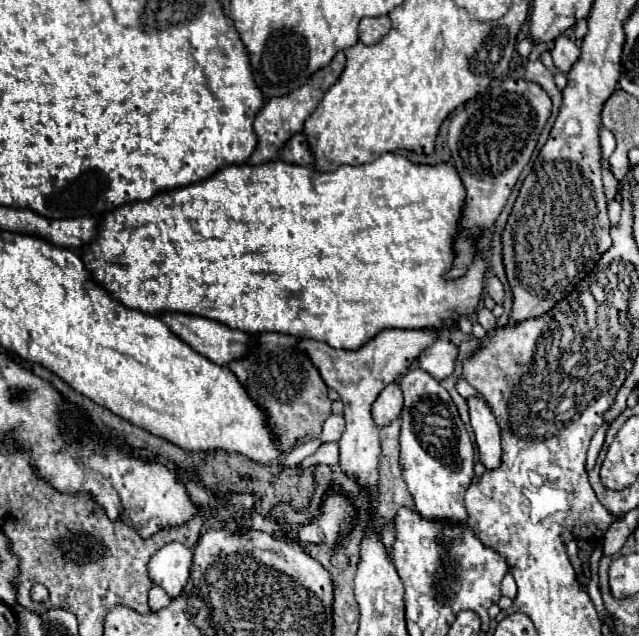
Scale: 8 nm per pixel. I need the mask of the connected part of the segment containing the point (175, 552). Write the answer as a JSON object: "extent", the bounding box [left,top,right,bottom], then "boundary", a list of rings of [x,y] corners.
{"extent":[149,544,193,598],"boundary":[[[165,544],[151,560],[149,560],[149,578],[153,586],[163,588],[169,598],[177,598],[187,584],[189,568],[191,568],[193,550],[183,544]]]}

